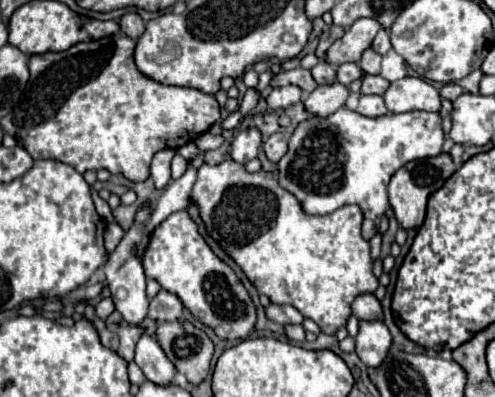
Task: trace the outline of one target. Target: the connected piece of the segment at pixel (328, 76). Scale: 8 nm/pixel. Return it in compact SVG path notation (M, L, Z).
M321 60L317 66L313 66L311 74L313 74L317 84L331 84L331 82L335 82L335 68L331 64L327 64L325 60Z

